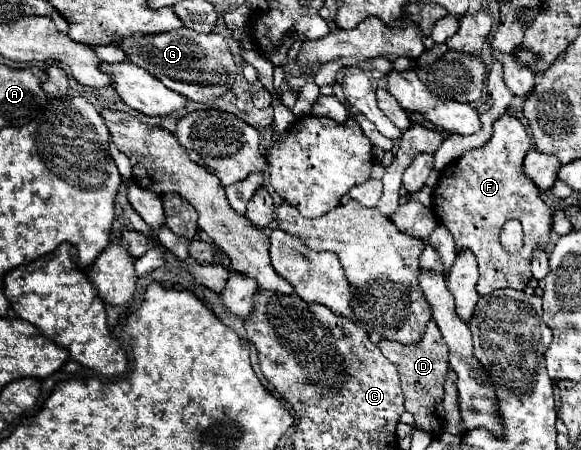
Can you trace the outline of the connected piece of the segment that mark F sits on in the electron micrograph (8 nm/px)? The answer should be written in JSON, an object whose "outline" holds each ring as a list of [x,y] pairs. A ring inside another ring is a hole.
{"outline":[[[501,114],[493,122],[493,136],[481,148],[467,150],[461,158],[451,162],[443,172],[433,192],[433,210],[439,222],[449,228],[455,238],[457,250],[469,248],[479,264],[477,292],[491,294],[497,288],[521,290],[531,278],[531,252],[537,244],[549,242],[553,214],[543,202],[541,192],[523,174],[523,158],[531,148],[531,138],[515,116]],[[517,218],[523,224],[523,248],[517,254],[509,254],[499,244],[499,232],[503,224]]]}

